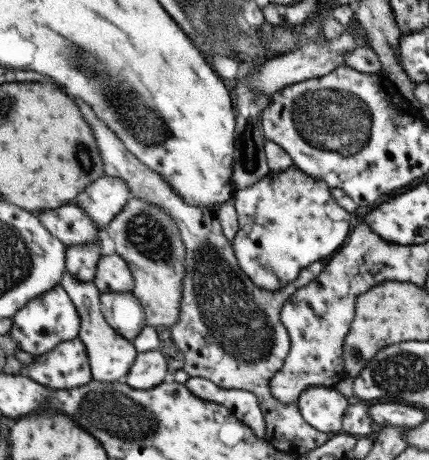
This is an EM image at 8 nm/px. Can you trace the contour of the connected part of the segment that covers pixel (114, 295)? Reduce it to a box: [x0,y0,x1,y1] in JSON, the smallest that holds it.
[99,291,145,341]

